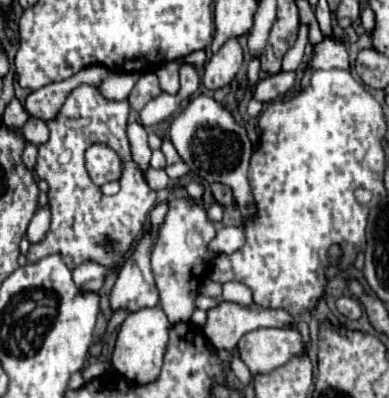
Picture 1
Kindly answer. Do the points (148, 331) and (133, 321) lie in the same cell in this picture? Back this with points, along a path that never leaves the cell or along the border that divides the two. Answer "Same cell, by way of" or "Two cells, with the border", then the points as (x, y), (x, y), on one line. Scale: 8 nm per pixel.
Same cell, by way of (140, 327)

